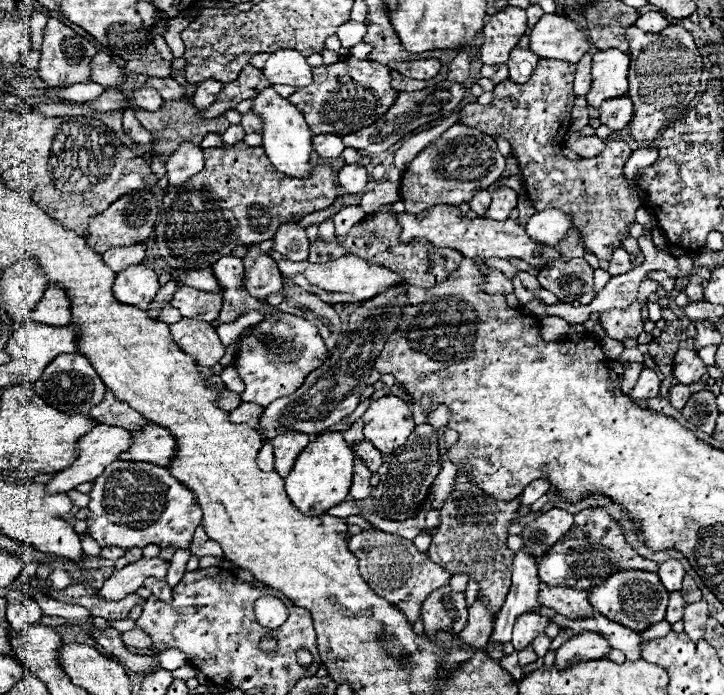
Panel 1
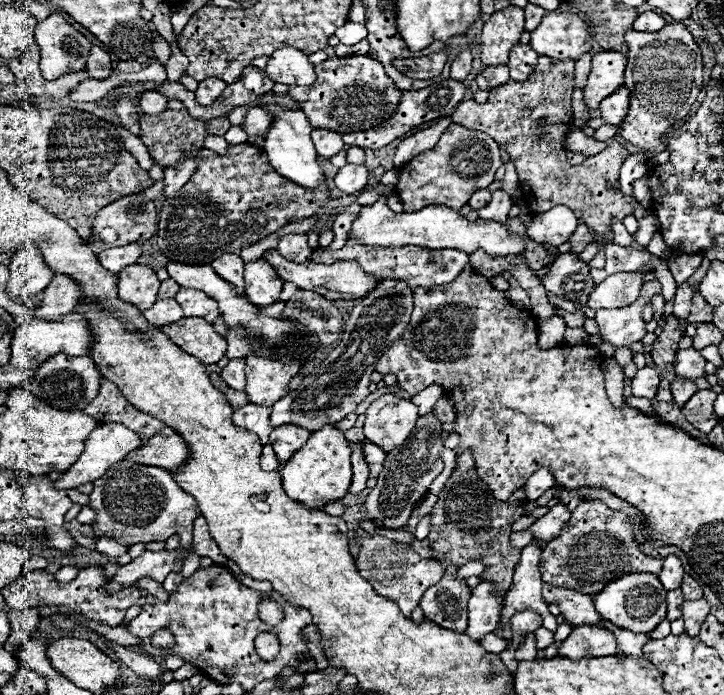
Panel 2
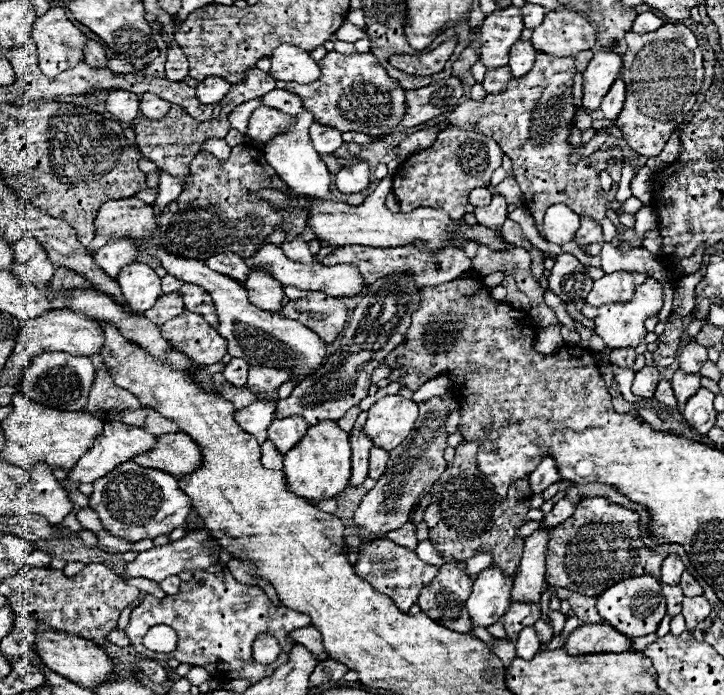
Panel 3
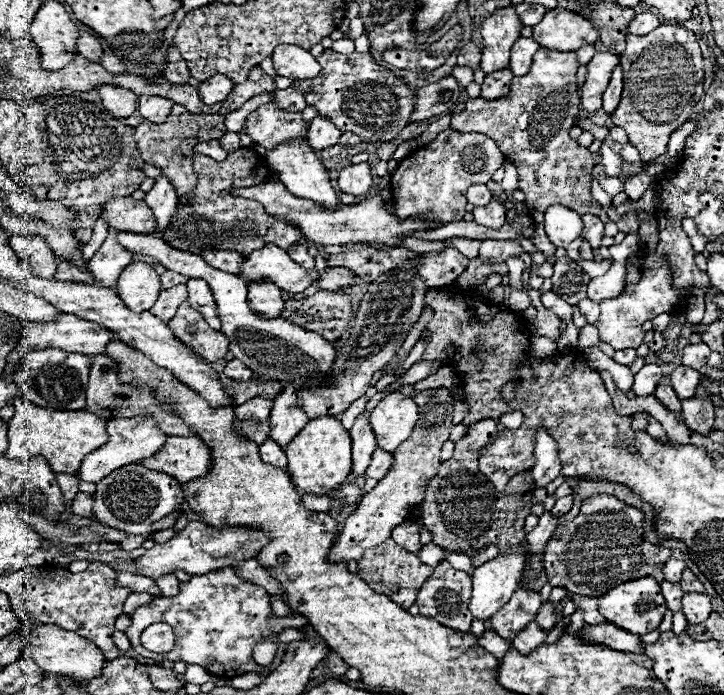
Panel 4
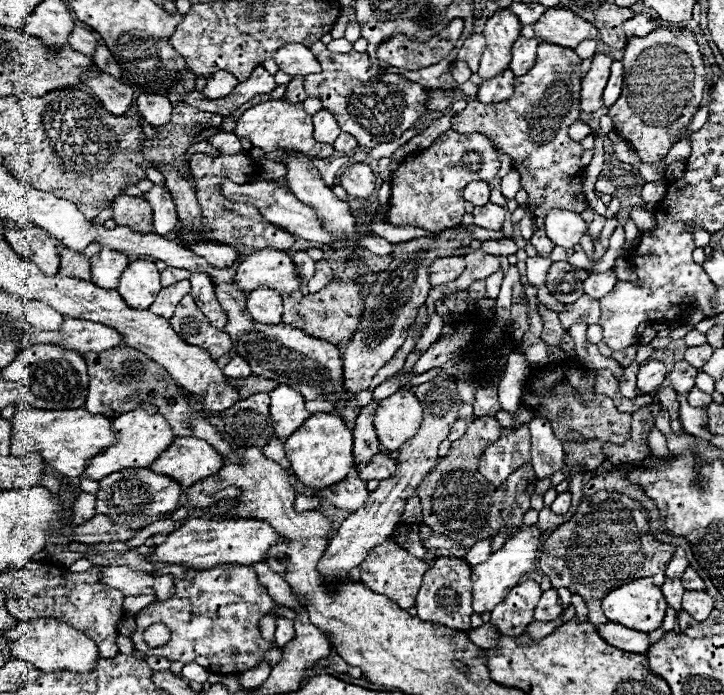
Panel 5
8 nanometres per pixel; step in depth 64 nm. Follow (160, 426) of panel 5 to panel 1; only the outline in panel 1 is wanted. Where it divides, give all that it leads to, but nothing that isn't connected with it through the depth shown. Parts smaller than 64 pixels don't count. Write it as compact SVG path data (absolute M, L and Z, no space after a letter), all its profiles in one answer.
M98 424L96 428L92 428L86 436L82 436L82 440L78 442L78 458L74 460L72 466L68 466L66 470L58 472L48 484L48 494L58 494L58 492L68 492L74 490L78 484L82 482L92 482L96 480L106 466L110 466L114 460L118 460L118 456L122 452L126 452L130 448L130 440L132 434L126 428L120 426L106 426L106 424Z

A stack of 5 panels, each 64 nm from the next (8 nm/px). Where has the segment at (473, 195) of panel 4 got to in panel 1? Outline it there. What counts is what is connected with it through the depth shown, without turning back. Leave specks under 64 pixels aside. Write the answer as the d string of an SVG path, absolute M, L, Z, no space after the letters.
M488 190L478 192L478 194L470 200L470 208L472 208L478 216L482 216L482 212L486 212L488 206L490 206L490 192L488 192Z

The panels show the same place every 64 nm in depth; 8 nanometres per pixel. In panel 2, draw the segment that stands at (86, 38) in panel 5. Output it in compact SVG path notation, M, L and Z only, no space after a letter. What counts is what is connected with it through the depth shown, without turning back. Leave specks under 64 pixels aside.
M92 46L86 62L86 70L90 72L90 78L106 80L112 74L112 60L108 52L104 52L100 46Z

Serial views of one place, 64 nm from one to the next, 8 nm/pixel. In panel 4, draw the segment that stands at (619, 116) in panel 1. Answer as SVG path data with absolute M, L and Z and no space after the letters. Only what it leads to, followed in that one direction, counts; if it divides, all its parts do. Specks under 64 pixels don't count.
M618 64L614 70L612 70L612 78L610 78L610 84L602 96L602 102L604 102L604 110L610 114L614 112L614 108L618 106L620 102L620 96L622 96L622 66Z

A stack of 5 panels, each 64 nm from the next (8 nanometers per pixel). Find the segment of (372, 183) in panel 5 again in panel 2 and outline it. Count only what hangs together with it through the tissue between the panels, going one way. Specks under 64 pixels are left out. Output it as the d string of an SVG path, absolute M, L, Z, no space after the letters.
M346 164L344 168L338 170L334 184L344 194L358 194L366 188L368 176L370 176L370 172L364 164Z

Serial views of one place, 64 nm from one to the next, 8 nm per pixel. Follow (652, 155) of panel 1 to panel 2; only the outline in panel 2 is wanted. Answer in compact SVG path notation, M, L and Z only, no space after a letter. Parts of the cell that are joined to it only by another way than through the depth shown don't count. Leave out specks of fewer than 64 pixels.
M636 154L636 156L628 156L622 164L622 170L620 170L620 190L624 196L630 196L632 194L632 184L634 180L638 180L640 176L644 176L644 172L648 170L648 160L652 156L642 156L642 154Z

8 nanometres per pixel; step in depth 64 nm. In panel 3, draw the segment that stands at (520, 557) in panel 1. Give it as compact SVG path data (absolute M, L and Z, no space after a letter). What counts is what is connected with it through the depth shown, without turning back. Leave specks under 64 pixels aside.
M538 528L524 540L524 556L514 576L512 600L530 600L540 604L544 584L544 552L550 540L548 528Z

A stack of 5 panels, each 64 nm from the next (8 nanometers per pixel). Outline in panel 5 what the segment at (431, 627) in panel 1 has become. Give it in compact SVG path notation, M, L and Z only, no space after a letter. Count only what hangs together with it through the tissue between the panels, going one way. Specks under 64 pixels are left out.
M438 556L430 570L422 578L420 592L416 596L416 608L420 620L430 620L440 626L448 626L454 630L468 630L472 616L472 570L466 560Z

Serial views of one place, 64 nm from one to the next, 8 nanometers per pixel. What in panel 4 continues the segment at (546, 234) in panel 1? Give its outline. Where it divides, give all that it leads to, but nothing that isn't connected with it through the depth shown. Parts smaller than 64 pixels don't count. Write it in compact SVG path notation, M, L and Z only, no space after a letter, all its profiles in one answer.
M550 206L544 214L544 228L554 246L568 248L570 242L580 238L584 224L574 210L564 206Z

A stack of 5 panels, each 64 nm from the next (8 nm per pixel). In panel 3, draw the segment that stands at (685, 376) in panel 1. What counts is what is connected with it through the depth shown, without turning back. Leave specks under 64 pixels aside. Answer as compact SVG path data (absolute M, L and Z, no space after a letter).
M696 342L686 344L678 356L678 364L684 372L700 372L700 368L706 360L708 360L708 348L702 344L696 344Z

